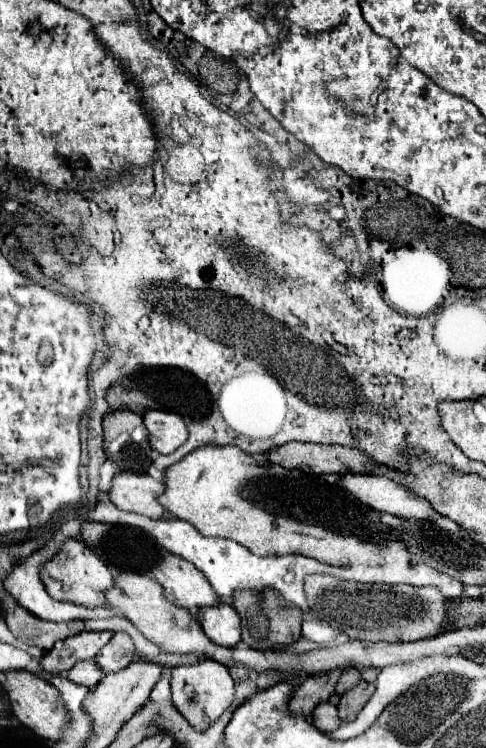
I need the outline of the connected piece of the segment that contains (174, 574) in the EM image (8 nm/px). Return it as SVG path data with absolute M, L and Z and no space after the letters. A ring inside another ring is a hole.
M164 555L150 569L150 575L164 587L164 597L178 607L198 609L220 603L220 597L212 593L208 579L178 555Z

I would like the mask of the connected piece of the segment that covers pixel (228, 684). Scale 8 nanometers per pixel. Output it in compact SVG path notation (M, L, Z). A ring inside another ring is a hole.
M198 659L194 665L180 665L172 669L172 701L176 709L190 721L192 727L204 731L210 723L214 723L230 705L234 699L234 679L230 677L230 671L224 669L222 663L214 659Z

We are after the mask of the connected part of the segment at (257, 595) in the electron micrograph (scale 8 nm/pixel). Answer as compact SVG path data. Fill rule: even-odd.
M242 589L234 595L234 607L242 617L242 641L248 643L252 649L276 649L278 645L290 645L302 635L302 613L298 607L286 605L280 593L272 589L250 591Z

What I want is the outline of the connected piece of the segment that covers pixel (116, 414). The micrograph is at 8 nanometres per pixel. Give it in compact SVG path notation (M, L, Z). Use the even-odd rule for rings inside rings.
M118 409L118 411L110 411L104 415L102 419L102 427L104 427L104 447L108 449L114 441L122 439L120 435L130 435L136 427L142 425L142 417L134 411L126 411L126 409Z

